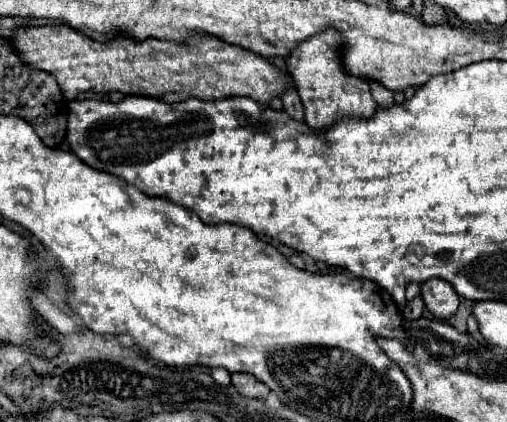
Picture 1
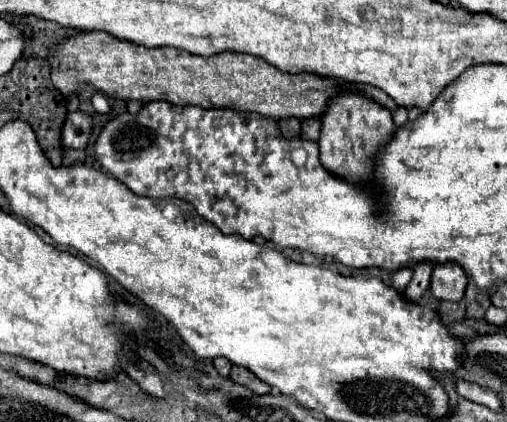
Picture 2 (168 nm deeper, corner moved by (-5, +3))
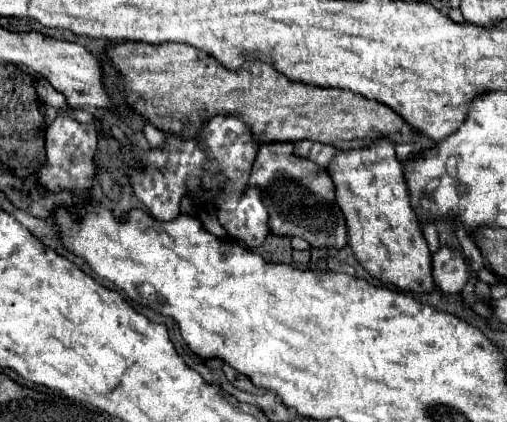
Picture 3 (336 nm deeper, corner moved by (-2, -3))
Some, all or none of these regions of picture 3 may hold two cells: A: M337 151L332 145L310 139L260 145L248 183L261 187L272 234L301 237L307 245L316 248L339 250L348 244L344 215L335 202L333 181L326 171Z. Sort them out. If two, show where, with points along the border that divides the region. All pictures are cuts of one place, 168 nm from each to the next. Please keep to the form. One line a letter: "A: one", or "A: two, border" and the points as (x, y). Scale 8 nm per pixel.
A: two, border (294, 142), (293, 151), (297, 155), (308, 158), (325, 168)

